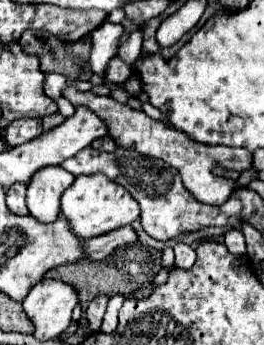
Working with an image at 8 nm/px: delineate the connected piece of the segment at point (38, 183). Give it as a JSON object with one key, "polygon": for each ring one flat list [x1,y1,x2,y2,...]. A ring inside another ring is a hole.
{"polygon":[[44,167,42,171,36,171,26,193,30,215,40,223,56,221,60,215,60,197,72,183,74,175,62,167]]}

